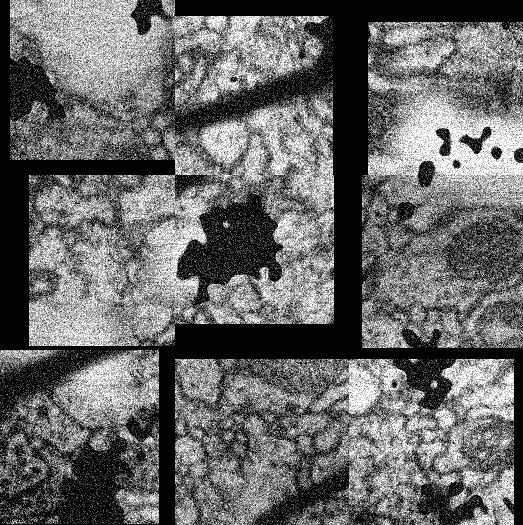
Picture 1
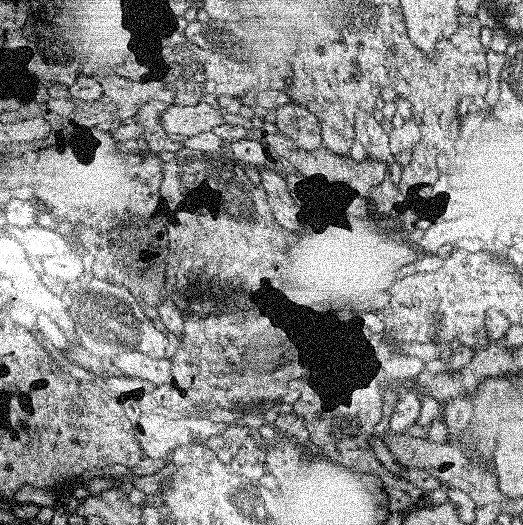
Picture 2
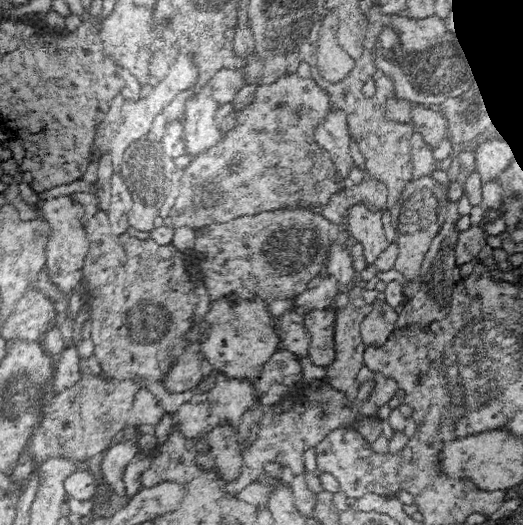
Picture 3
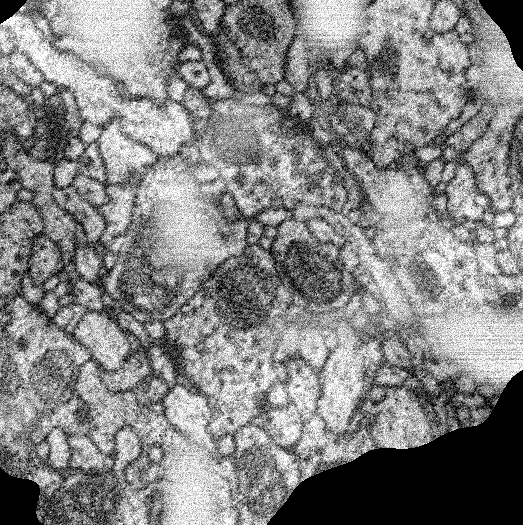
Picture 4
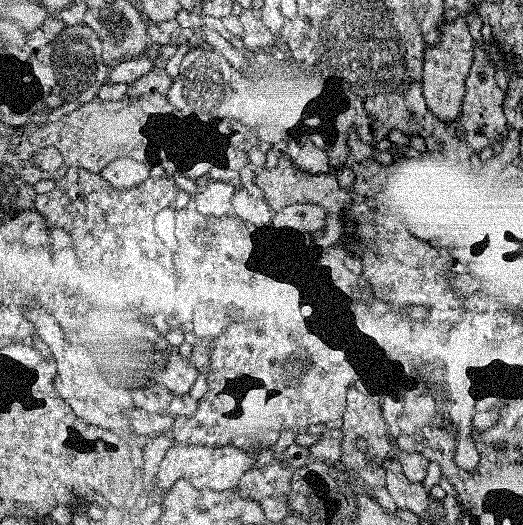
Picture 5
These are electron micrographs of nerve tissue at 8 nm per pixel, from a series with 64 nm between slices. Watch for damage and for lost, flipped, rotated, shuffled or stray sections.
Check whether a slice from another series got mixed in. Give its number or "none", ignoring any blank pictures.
none

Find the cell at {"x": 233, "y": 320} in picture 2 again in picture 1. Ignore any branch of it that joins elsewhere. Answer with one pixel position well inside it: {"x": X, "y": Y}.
{"x": 353, "y": 466}

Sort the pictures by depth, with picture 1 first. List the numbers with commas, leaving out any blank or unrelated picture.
1, 5, 3, 2, 4

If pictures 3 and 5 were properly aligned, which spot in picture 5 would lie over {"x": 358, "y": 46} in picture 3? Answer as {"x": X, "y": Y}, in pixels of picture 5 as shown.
{"x": 38, "y": 133}

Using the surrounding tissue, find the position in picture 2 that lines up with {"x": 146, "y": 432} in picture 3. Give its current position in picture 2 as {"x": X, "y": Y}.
{"x": 376, "y": 338}

